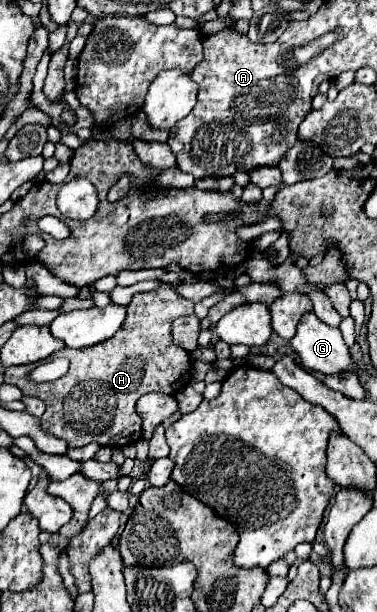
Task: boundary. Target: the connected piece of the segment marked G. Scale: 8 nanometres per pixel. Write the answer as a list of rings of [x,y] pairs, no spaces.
[[[315,313],[303,315],[291,347],[299,353],[303,365],[321,375],[337,375],[343,371],[359,373],[349,347],[337,327],[329,327]]]

